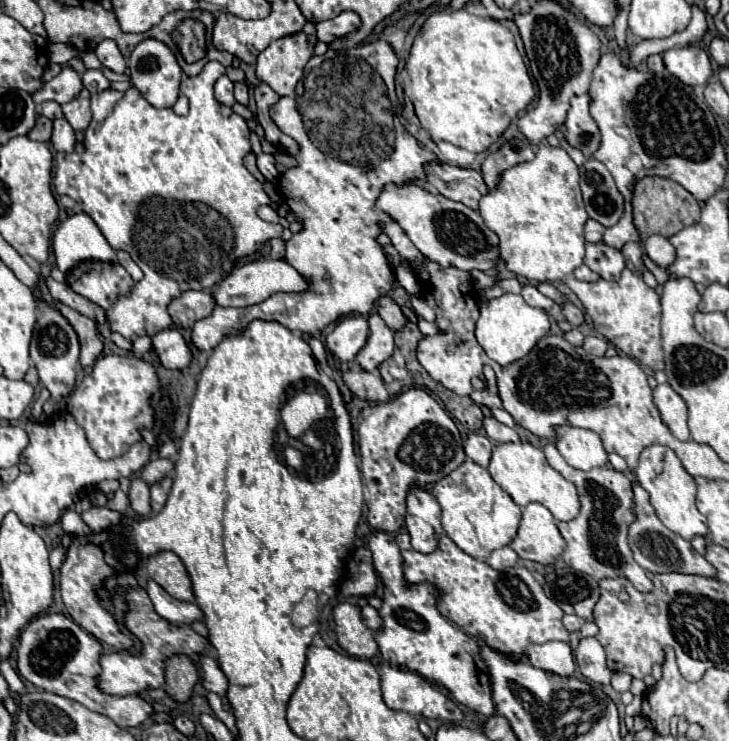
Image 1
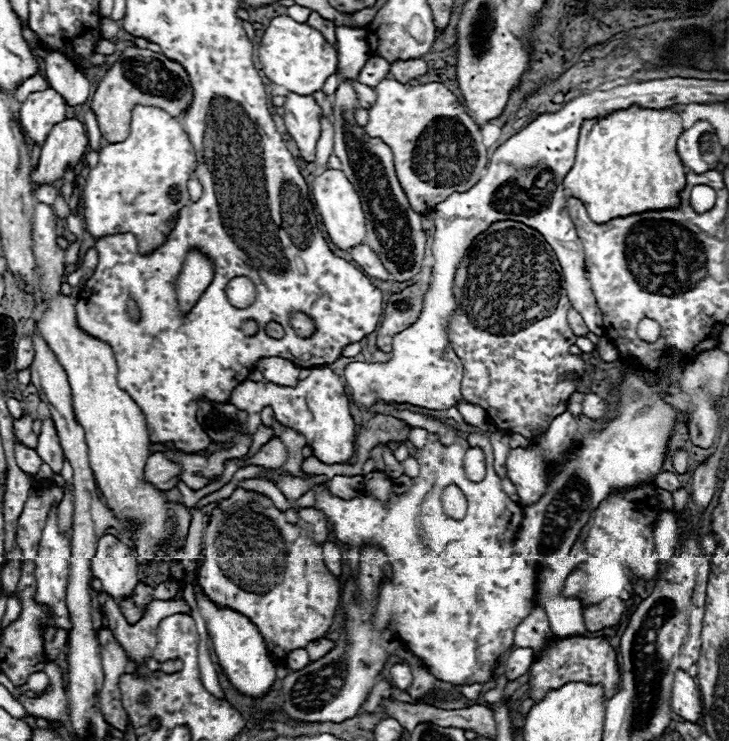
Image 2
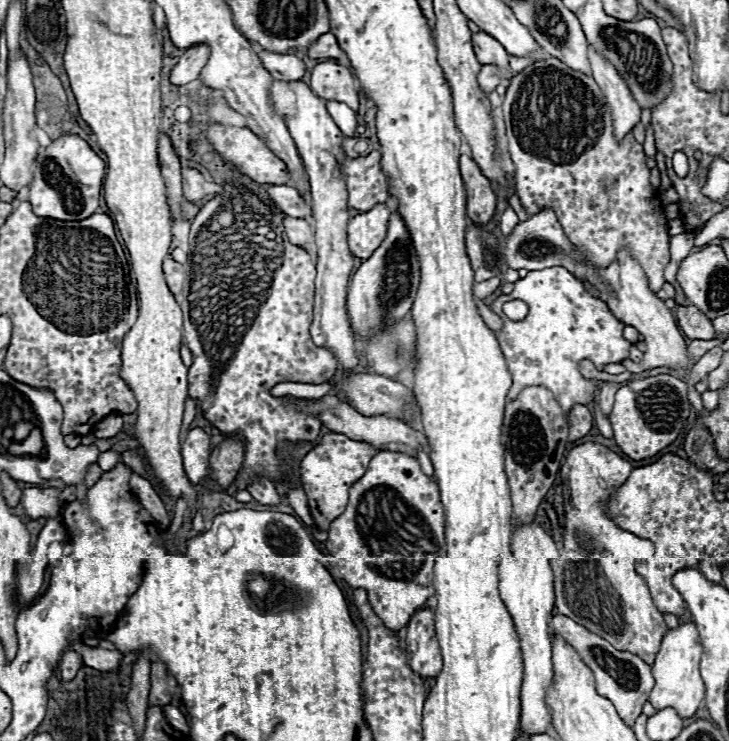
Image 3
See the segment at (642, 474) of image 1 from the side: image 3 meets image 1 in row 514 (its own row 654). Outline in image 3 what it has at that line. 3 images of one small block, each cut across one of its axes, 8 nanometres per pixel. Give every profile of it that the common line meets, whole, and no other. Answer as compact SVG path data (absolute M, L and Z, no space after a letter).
M682 622L676 630L666 632L656 662L652 664L656 686L650 692L650 702L656 710L674 708L678 710L678 714L682 714L684 720L696 716L706 698L706 684L702 682L700 676L700 660L702 660L702 644L698 638L698 630L692 622Z

